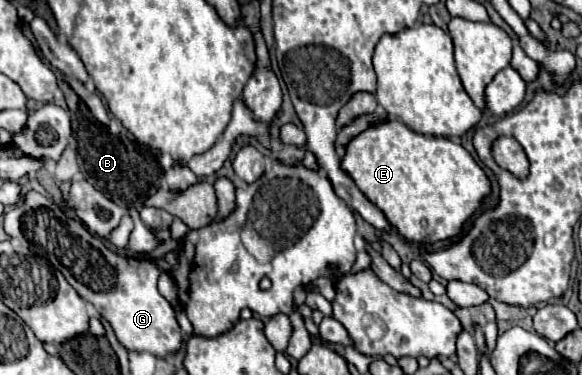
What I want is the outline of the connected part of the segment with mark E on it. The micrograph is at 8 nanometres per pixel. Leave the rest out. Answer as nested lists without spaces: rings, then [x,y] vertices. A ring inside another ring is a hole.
[[[391,118],[369,126],[345,146],[341,170],[351,176],[405,240],[417,244],[433,244],[455,236],[489,192],[485,172],[461,144],[417,134]]]

